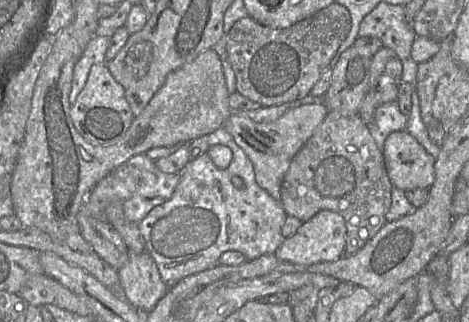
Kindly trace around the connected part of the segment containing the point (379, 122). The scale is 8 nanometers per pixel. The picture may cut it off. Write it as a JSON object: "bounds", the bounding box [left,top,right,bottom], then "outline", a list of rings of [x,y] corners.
{"bounds":[367,101,407,152],"outline":[[[397,101],[387,102],[376,109],[374,119],[367,126],[378,149],[383,152],[388,135],[405,130],[407,117],[399,111]]]}

